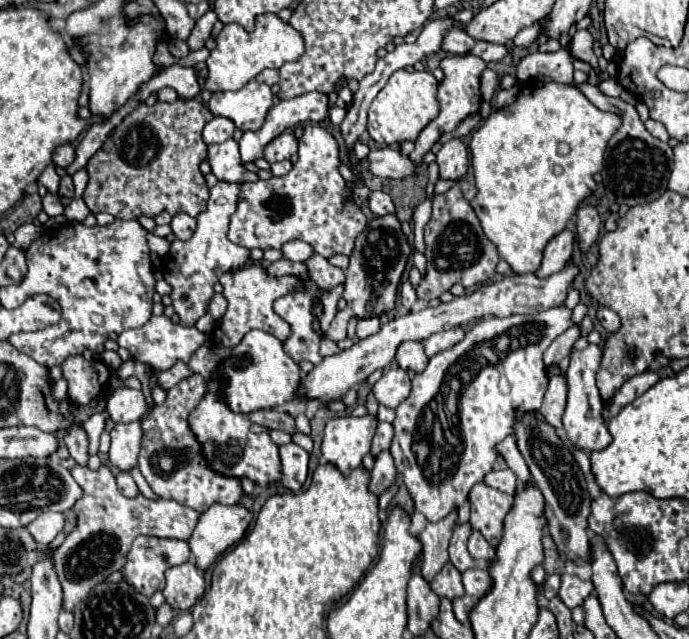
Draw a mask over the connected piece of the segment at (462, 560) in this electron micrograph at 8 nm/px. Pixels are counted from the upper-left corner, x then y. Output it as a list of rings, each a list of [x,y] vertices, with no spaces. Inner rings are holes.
[[[459,523],[453,531],[451,543],[449,543],[449,559],[451,563],[463,573],[467,569],[475,567],[475,559],[469,555],[467,551],[467,539],[471,533],[471,525],[469,523]]]

